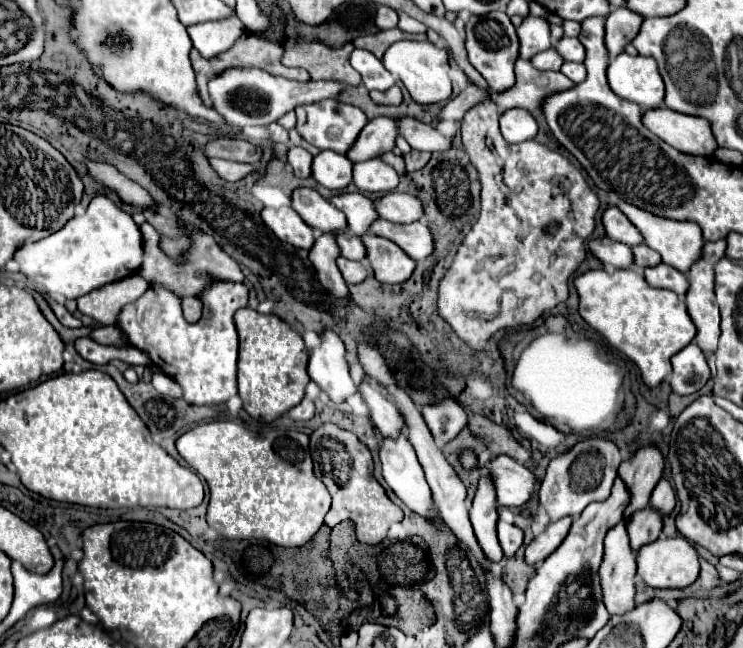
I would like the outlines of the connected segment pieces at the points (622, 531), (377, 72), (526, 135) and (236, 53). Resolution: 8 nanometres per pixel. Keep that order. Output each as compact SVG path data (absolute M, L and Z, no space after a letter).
M619 523L605 537L605 555L599 567L603 603L611 617L625 615L635 609L635 571L637 563L633 551L629 549L627 529L625 523Z
M355 49L351 53L351 65L357 69L363 77L363 85L373 91L385 91L395 85L395 77L383 67L383 63L369 51L365 49Z
M509 109L499 119L507 143L523 143L537 135L537 121L525 109Z
M253 33L241 35L241 37L237 39L237 43L235 43L229 51L221 53L219 57L213 57L213 59L203 59L203 57L197 53L197 49L191 49L191 65L193 65L193 71L195 71L195 79L197 79L197 93L199 93L201 101L205 103L205 107L211 109L213 103L211 103L211 99L209 99L207 83L209 83L209 79L211 79L213 75L219 75L219 73L223 73L223 71L227 71L227 69L231 69L231 67L255 67L255 69L267 71L267 73L271 73L271 75L285 77L285 79L295 79L295 81L309 81L309 79L311 79L305 69L289 69L289 67L281 65L279 59L281 59L281 45L279 45L279 43L271 43L271 41L267 41L267 39L261 39L261 37L253 35Z

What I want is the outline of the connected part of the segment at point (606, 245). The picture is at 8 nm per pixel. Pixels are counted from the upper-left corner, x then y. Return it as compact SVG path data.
M609 237L591 239L591 241L587 241L587 247L603 265L611 265L615 269L627 269L633 265L631 247L611 241Z

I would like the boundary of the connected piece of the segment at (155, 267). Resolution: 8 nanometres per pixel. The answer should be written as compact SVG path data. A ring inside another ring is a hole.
M143 223L141 225L141 233L143 233L143 239L145 239L145 261L143 261L141 269L139 269L139 273L147 281L157 281L157 283L161 283L165 287L171 287L175 293L181 293L183 297L201 293L209 281L217 279L243 281L243 273L241 273L239 265L225 251L219 249L219 245L213 241L213 237L205 235L203 231L201 233L195 231L191 235L191 247L187 249L185 257L181 259L181 265L179 263L173 263L173 259L169 259L169 255L163 253L163 249L159 247L161 233L153 225Z

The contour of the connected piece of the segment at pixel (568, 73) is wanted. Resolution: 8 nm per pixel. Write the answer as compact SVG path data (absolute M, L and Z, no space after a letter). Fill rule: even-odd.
M563 63L561 73L565 77L569 77L573 83L581 83L587 77L587 71L585 71L585 65L583 63Z

